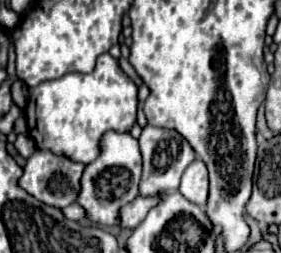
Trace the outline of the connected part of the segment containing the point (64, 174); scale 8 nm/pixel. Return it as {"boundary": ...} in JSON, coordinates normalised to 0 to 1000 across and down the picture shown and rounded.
{"boundary":[[[132,589],[89,644],[82,660],[82,692],[68,708],[68,739],[89,747],[103,771],[117,771],[125,787],[139,787],[146,802],[189,810],[189,818],[238,818],[253,802],[267,802],[274,763],[281,763],[281,708],[295,684],[302,652],[295,644],[267,644],[224,613],[196,613],[189,597],[146,597]]]}

